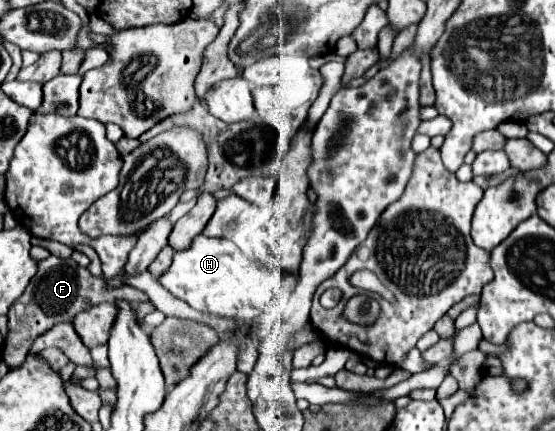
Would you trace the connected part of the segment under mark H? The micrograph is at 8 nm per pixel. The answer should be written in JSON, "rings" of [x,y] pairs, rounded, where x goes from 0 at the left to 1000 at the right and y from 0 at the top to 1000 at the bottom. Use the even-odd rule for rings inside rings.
{"rings":[[[355,545],[348,568],[333,582],[319,582],[312,592],[312,610],[301,633],[286,647],[286,657],[312,680],[319,694],[341,703],[355,722],[387,726],[395,735],[427,735],[427,740],[456,740],[474,722],[477,680],[492,671],[492,657],[506,666],[532,666],[539,652],[535,629],[510,629],[477,619],[470,610],[456,610],[438,596],[434,578],[409,555],[380,555],[369,545]]]}

